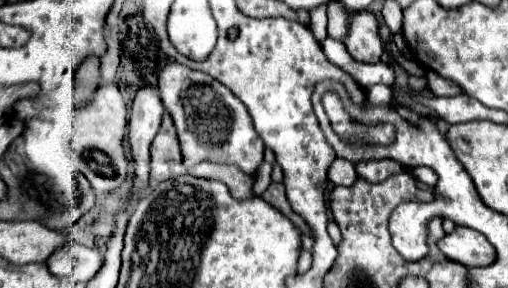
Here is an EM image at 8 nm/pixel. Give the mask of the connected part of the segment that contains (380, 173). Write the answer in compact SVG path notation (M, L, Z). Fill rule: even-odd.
M370 159L356 165L356 171L360 177L364 177L370 183L380 183L386 177L404 171L404 167L394 159Z

